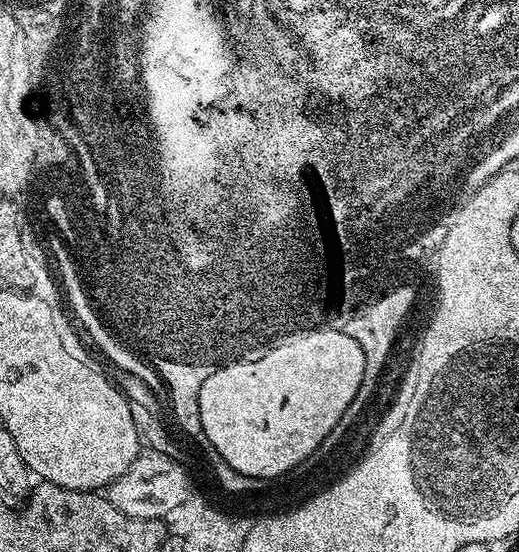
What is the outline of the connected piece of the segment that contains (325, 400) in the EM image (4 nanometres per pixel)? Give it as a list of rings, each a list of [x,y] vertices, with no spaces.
[[[328,329],[298,333],[297,339],[282,341],[281,347],[271,350],[266,357],[258,357],[258,361],[220,368],[209,382],[202,385],[200,403],[210,405],[210,413],[218,417],[218,421],[205,430],[206,437],[210,445],[219,448],[220,439],[232,435],[223,457],[225,465],[232,466],[238,474],[273,481],[314,454],[320,443],[335,432],[336,422],[347,416],[348,407],[354,402],[363,381],[363,351],[358,341],[342,330],[324,330]]]

